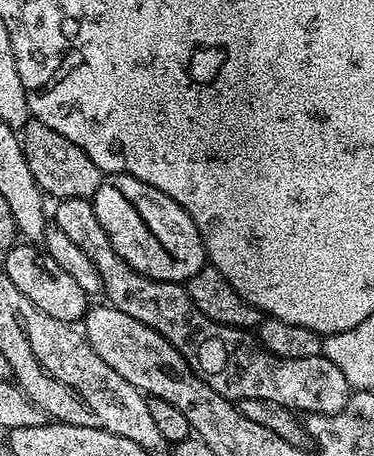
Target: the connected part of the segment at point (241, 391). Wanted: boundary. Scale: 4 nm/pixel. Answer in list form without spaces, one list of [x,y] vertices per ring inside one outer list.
[[[62,199],[55,204],[56,219],[54,226],[62,229],[90,261],[94,261],[94,269],[98,269],[100,286],[103,294],[108,294],[107,302],[117,307],[122,313],[134,317],[134,321],[142,321],[142,325],[153,327],[188,363],[188,368],[195,373],[214,393],[218,393],[223,399],[237,401],[244,398],[257,398],[263,403],[276,403],[280,407],[287,407],[293,413],[309,413],[311,415],[333,415],[338,413],[346,405],[350,394],[350,388],[343,375],[342,369],[334,365],[323,353],[314,357],[278,357],[274,353],[265,351],[260,346],[260,340],[251,330],[242,327],[231,327],[222,325],[210,317],[203,315],[190,301],[188,288],[184,283],[167,283],[161,279],[152,279],[148,275],[140,275],[131,267],[110,245],[106,237],[106,229],[98,221],[98,217],[92,208],[91,199]]]

